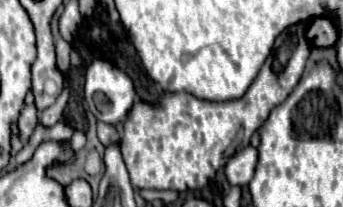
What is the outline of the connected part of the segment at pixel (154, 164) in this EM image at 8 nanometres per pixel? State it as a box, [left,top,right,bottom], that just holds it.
[120,20,312,190]

